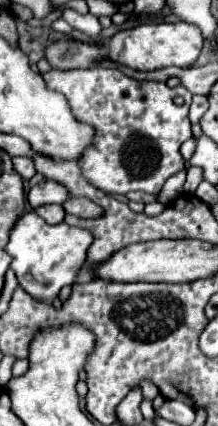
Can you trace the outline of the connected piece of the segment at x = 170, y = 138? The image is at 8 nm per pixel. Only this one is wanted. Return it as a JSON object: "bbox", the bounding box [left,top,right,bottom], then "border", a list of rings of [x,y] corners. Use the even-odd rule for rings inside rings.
{"bbox":[44,68,192,194],"border":[[[74,68],[74,70],[50,70],[44,74],[46,84],[62,92],[78,120],[92,124],[96,128],[96,138],[92,146],[86,148],[86,152],[80,158],[82,174],[100,190],[106,194],[128,194],[130,190],[142,190],[148,194],[156,194],[162,190],[164,182],[180,172],[186,164],[180,156],[180,144],[192,138],[192,128],[188,120],[188,106],[192,102],[192,94],[184,86],[168,88],[164,82],[138,82],[134,78],[128,78],[116,68]],[[174,98],[182,98],[184,102],[178,106]]]}

